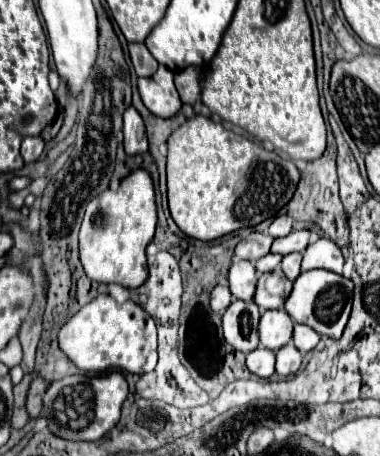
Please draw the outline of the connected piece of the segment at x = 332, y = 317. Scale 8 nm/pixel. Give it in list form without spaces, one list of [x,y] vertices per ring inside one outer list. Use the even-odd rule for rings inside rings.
[[[308,270],[296,278],[292,294],[286,300],[284,310],[292,316],[294,322],[306,324],[306,326],[314,328],[316,332],[320,332],[322,336],[336,340],[342,336],[344,326],[346,326],[348,316],[350,316],[352,288],[354,288],[352,280],[348,280],[340,274],[334,274],[328,270]]]

